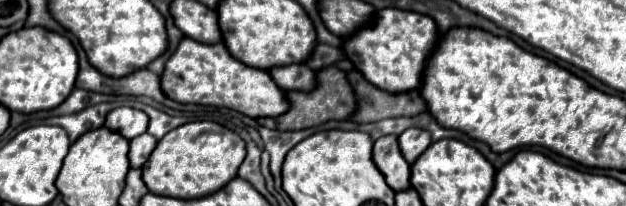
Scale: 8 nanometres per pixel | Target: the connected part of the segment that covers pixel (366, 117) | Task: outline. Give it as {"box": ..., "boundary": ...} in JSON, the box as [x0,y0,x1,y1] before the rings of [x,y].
{"box":[347,70,427,122],"boundary":[[[353,70],[347,74],[357,98],[359,98],[359,110],[351,118],[353,122],[379,122],[385,118],[399,118],[399,116],[415,116],[427,112],[427,104],[419,90],[403,92],[403,94],[391,94],[385,90],[379,90],[371,82],[359,74],[359,70]]]}

